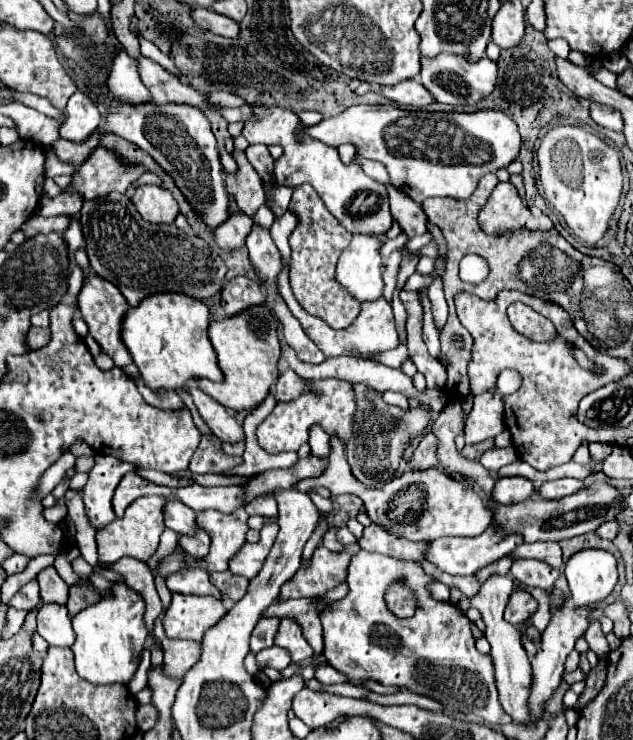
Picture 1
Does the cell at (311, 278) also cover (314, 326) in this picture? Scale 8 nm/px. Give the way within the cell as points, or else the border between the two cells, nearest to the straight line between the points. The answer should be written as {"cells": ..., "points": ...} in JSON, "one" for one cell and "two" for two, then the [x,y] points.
{"cells":"two","points":[[288,266],[289,283],[298,304],[308,314],[321,318],[334,330],[341,330],[353,324],[356,316],[359,314],[361,303]]}

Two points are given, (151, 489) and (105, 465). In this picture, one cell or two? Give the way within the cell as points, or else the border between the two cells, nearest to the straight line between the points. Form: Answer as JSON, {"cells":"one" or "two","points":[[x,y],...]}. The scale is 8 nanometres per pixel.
{"cells":"two","points":[[117,517],[112,506],[112,498],[116,486],[118,486],[124,474],[136,470]]}

